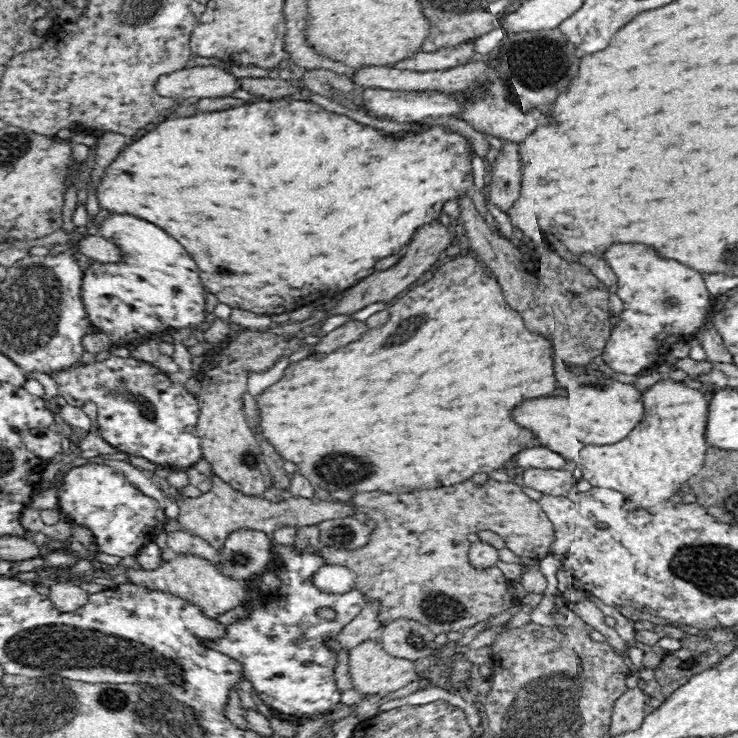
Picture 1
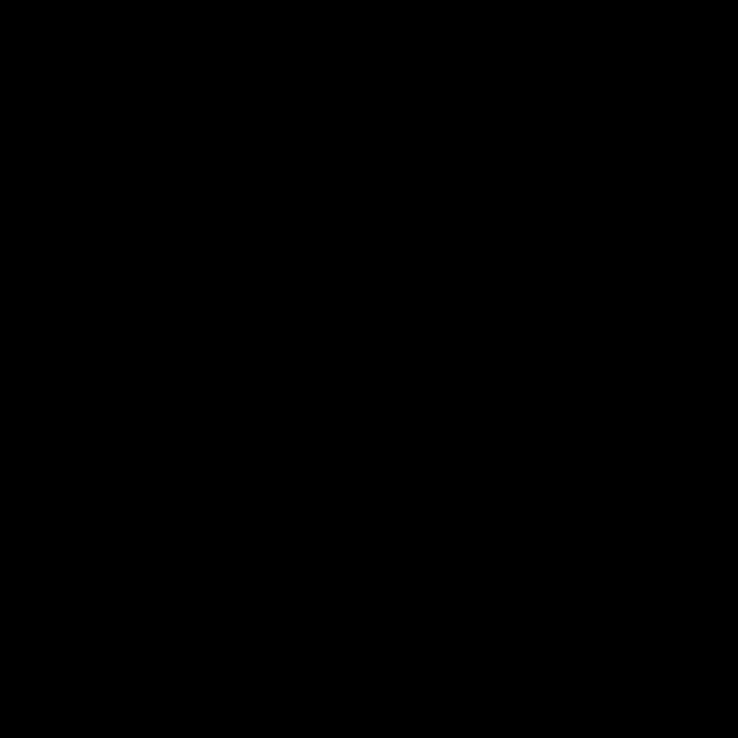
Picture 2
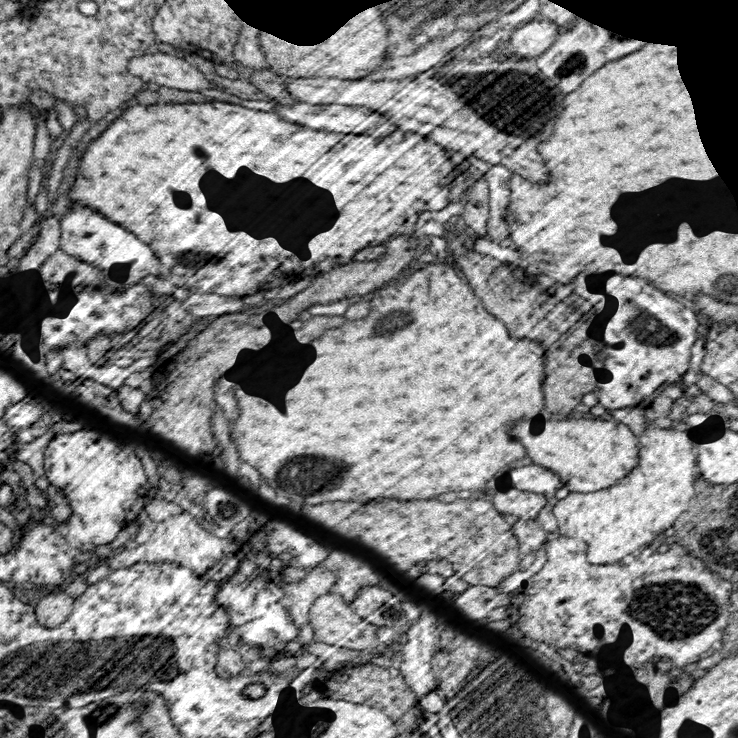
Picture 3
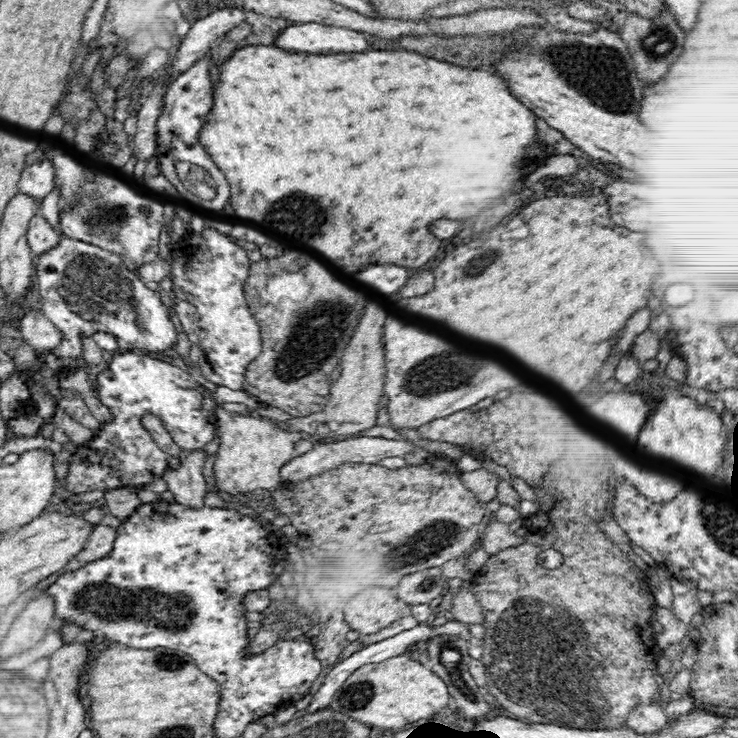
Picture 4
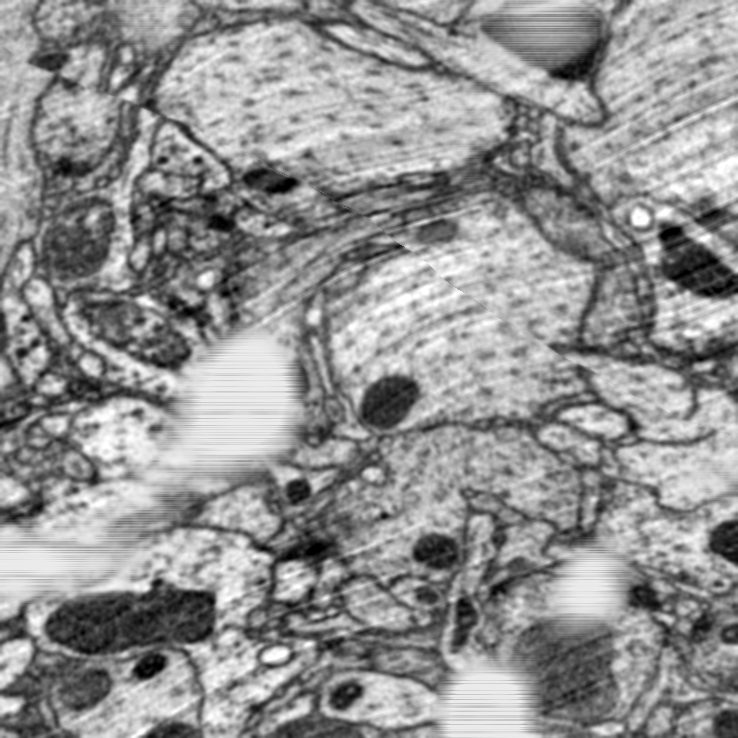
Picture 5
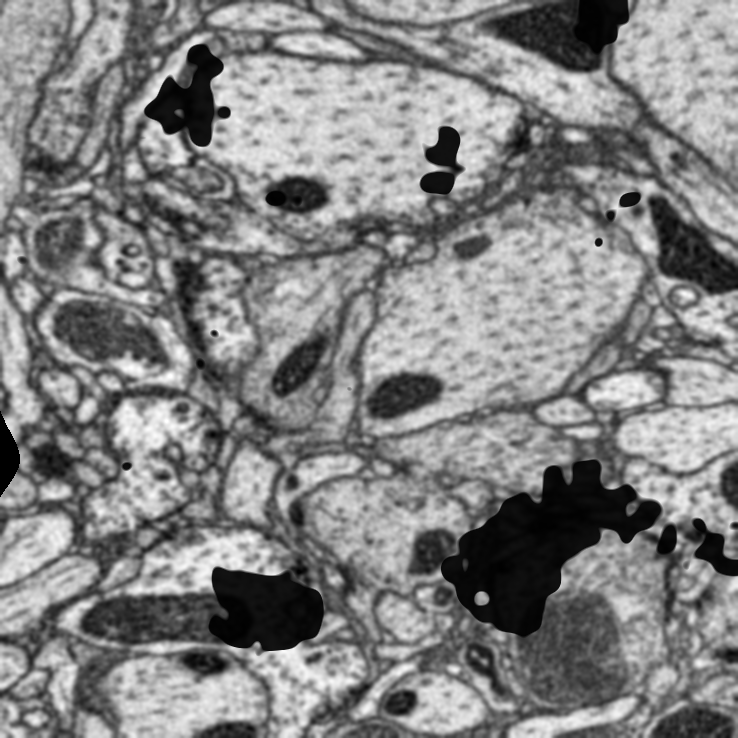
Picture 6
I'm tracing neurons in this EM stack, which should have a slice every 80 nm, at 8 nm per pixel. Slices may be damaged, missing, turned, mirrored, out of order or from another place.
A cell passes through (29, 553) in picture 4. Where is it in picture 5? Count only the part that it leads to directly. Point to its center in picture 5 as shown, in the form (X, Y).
(2, 605)

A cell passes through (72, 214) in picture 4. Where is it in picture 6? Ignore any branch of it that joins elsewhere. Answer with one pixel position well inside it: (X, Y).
(134, 271)

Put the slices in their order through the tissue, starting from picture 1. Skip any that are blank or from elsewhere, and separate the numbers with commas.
1, 3, 5, 6, 4

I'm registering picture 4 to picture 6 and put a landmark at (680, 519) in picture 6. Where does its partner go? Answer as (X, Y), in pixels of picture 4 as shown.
(659, 555)

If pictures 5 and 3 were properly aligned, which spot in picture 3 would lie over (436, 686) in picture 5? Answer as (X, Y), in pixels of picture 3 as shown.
(395, 711)

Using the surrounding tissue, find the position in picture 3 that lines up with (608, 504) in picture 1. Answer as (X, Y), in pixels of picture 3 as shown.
(578, 552)

